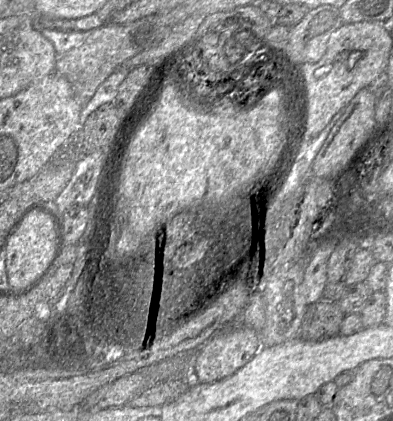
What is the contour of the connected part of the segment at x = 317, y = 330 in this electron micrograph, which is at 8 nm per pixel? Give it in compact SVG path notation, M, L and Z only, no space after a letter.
M318 300L307 306L299 337L306 341L321 341L339 333L345 317L338 302Z

